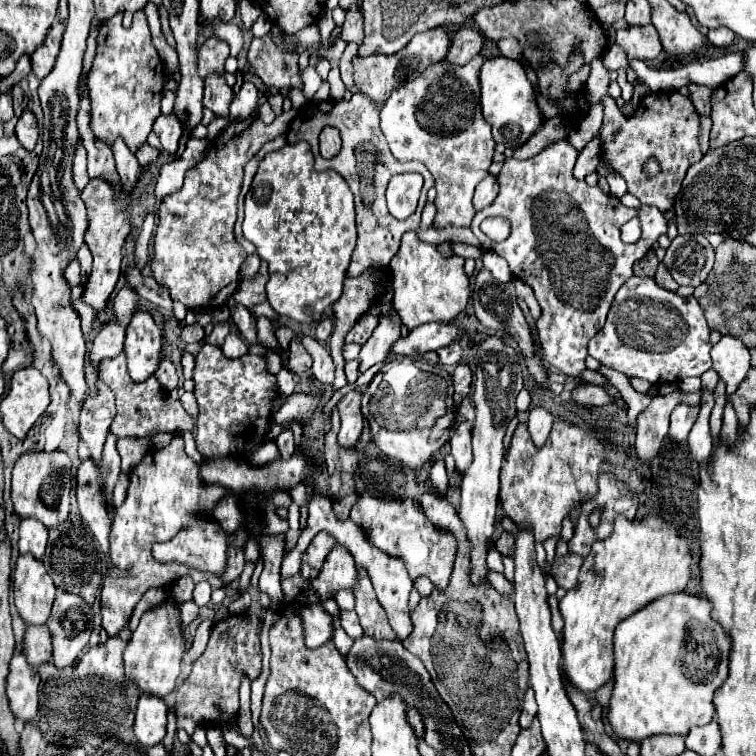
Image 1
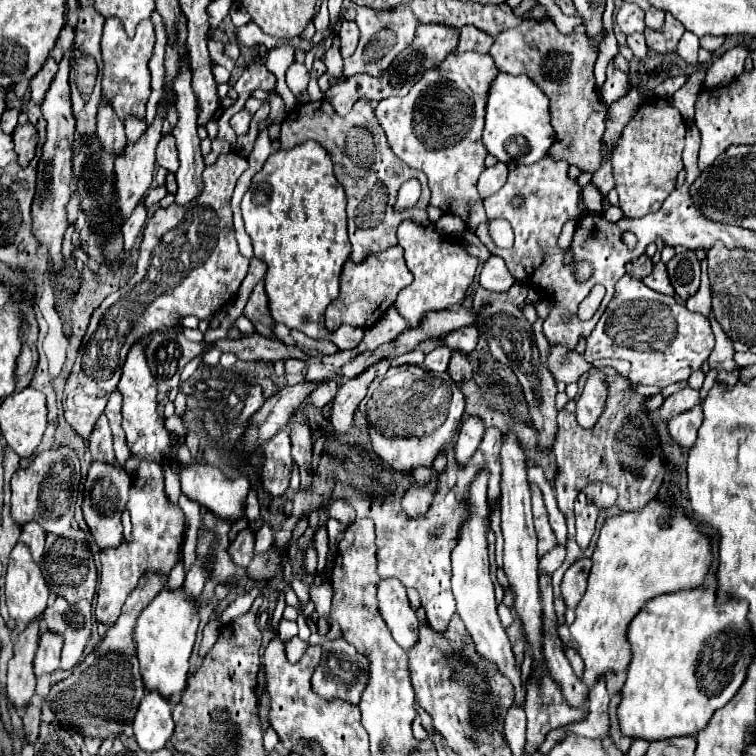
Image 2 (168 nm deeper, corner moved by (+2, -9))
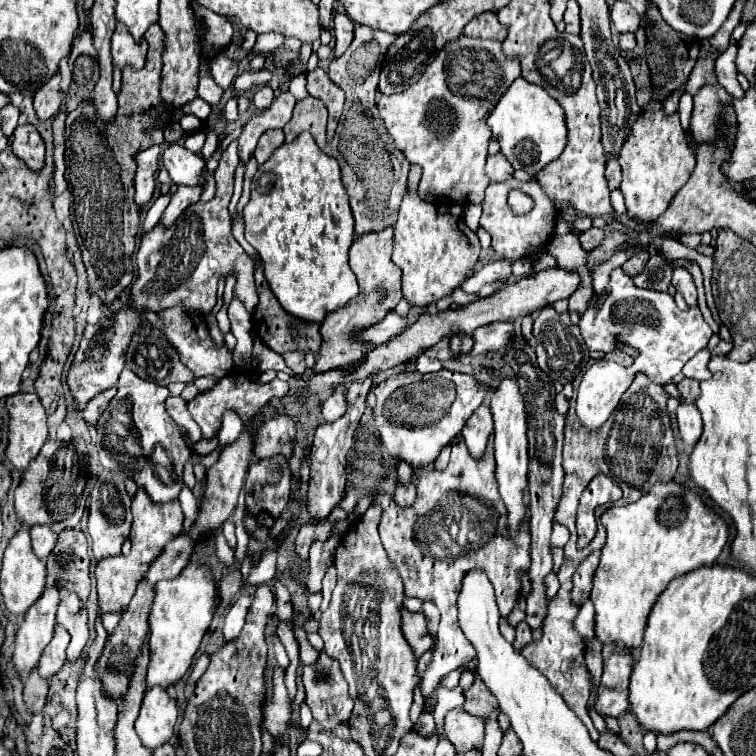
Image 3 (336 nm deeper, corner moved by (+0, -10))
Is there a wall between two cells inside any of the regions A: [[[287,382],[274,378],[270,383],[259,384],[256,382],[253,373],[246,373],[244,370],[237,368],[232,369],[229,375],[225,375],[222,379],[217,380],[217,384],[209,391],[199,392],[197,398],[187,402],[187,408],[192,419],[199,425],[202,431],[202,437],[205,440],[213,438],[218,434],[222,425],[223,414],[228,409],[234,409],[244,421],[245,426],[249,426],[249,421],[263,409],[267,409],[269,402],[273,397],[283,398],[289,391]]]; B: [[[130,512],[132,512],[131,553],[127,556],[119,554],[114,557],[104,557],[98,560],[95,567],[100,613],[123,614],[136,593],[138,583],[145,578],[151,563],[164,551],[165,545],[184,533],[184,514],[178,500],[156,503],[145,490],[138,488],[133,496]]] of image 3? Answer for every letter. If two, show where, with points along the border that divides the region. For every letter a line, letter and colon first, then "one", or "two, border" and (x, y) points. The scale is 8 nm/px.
A: one
B: one

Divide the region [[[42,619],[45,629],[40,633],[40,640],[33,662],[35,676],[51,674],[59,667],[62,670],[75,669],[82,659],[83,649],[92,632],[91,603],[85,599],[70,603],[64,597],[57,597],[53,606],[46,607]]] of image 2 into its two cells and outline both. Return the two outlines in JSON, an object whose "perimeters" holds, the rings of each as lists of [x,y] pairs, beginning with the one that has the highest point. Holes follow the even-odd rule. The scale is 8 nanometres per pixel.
{"perimeters":[[[[57,597],[53,606],[46,607],[42,619],[45,629],[63,634],[61,669],[75,669],[92,632],[91,603],[85,599],[70,603],[64,597]]],[[[43,629],[33,662],[35,676],[51,674],[60,667],[60,656],[64,646],[63,634]]]]}

